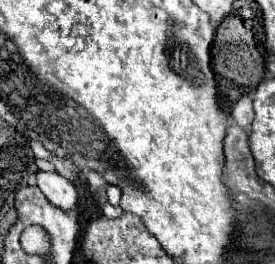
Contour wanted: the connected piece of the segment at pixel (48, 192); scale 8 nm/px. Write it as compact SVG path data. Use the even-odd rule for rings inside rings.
M37 171L37 187L59 209L77 209L77 191L57 171Z

